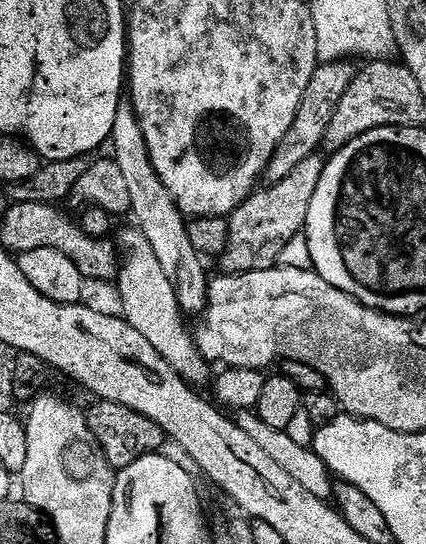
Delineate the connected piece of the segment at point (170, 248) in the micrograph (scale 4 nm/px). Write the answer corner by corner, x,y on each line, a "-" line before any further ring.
124,99
116,111
116,123
112,134
113,161
118,164
124,179
128,182
128,193
132,195
132,207
130,213
135,217
137,228
152,243
152,251
156,251
156,259
160,259
160,267
164,267
164,275
172,283
176,291
178,305
183,314
201,314
206,307
206,295
208,292
208,276
203,258
192,247
192,239
188,239
187,218
183,217
178,209
178,204
172,199
168,187
156,173
156,167
152,165
152,159
148,153
148,143
144,139
144,131
138,122
138,115
134,110
134,103

